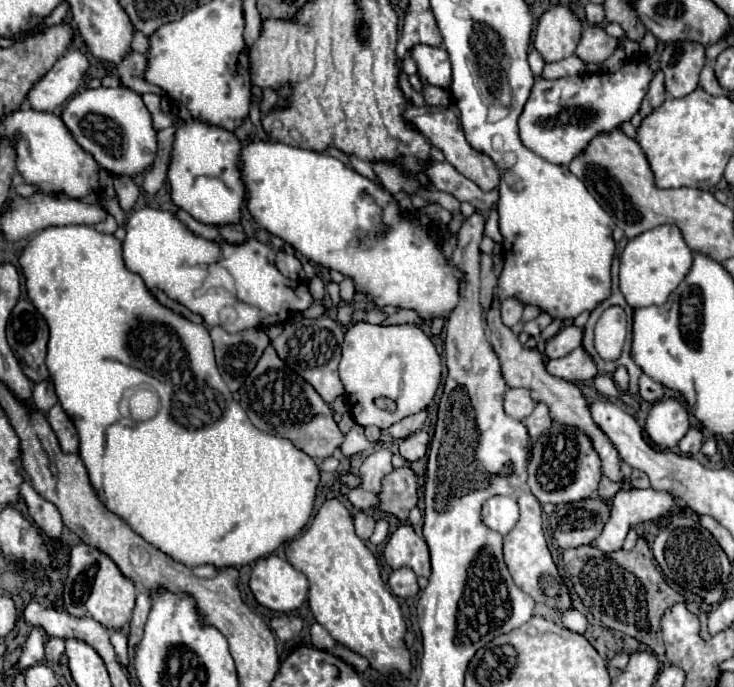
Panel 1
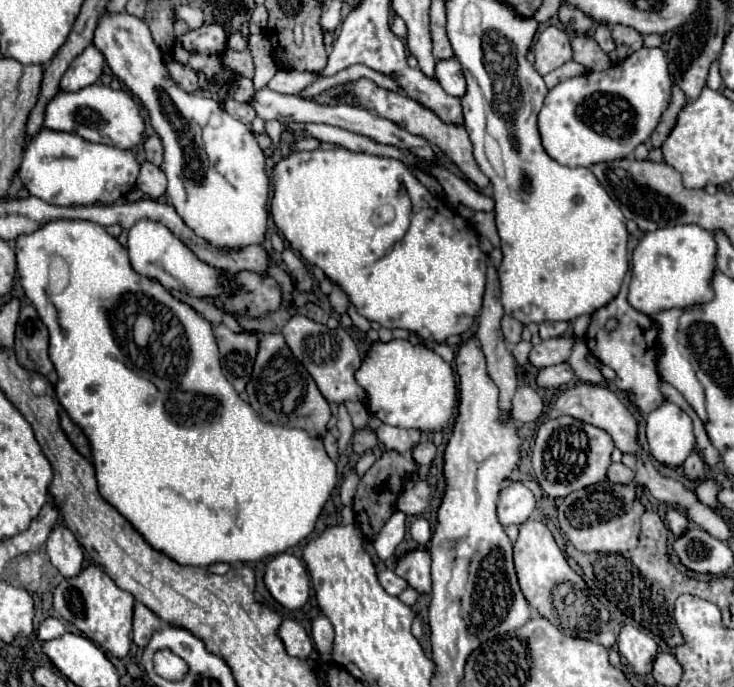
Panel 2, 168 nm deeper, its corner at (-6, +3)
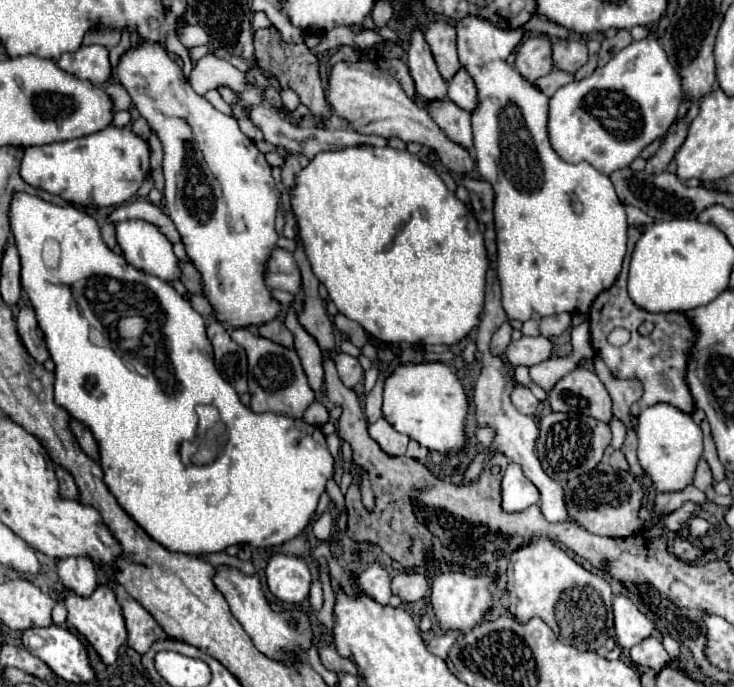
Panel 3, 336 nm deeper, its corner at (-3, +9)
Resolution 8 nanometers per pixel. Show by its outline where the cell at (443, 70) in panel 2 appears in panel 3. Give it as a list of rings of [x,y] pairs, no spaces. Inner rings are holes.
[[[461,69],[449,83],[449,99],[459,105],[463,111],[473,113],[477,107],[477,87],[473,77]]]

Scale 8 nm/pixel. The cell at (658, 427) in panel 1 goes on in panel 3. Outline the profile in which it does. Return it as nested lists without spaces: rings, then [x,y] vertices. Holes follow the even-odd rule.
[[[657,403],[641,411],[637,417],[637,457],[647,473],[647,477],[653,481],[653,487],[657,493],[675,493],[683,491],[687,485],[693,483],[697,463],[703,453],[703,433],[699,425],[691,419],[691,415],[679,411],[673,405]]]

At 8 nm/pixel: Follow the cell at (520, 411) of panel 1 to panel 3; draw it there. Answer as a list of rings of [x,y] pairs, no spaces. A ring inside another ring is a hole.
[[[515,385],[513,393],[511,393],[511,401],[513,401],[515,409],[521,411],[523,415],[535,415],[537,409],[539,409],[537,397],[523,385]]]

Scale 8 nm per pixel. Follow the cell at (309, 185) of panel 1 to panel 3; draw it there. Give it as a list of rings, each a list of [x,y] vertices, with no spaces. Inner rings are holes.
[[[347,147],[321,151],[295,177],[295,197],[291,205],[315,277],[327,287],[337,309],[347,319],[357,321],[373,339],[381,343],[403,341],[413,345],[423,341],[429,345],[453,345],[469,335],[481,321],[485,273],[489,267],[483,233],[479,231],[475,215],[417,155],[393,147]],[[445,219],[453,219],[453,223],[457,223],[461,239],[445,239]]]

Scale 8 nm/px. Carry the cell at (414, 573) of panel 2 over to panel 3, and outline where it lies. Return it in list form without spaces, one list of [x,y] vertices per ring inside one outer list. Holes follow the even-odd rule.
[[[399,573],[391,579],[391,593],[401,597],[403,603],[415,603],[425,597],[429,585],[421,573]]]

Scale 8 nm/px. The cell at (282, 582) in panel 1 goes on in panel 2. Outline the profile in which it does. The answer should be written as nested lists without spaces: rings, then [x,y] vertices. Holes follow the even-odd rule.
[[[280,553],[266,565],[264,585],[286,609],[300,609],[310,597],[310,579],[306,567],[290,553]]]

